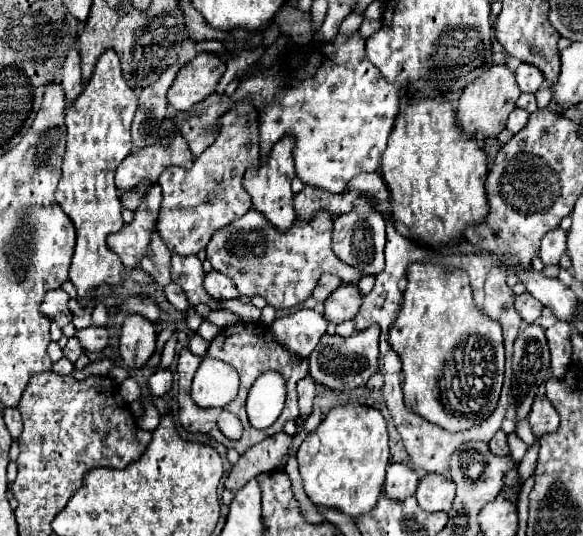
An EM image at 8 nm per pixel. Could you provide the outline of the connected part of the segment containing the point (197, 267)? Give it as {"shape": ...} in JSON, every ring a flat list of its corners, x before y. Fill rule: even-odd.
{"shape":[[173,255,171,261,171,279,185,291,187,301,191,307,199,303,207,304,211,310,218,310,220,307,203,289,203,267,201,261,195,255,181,257]]}

